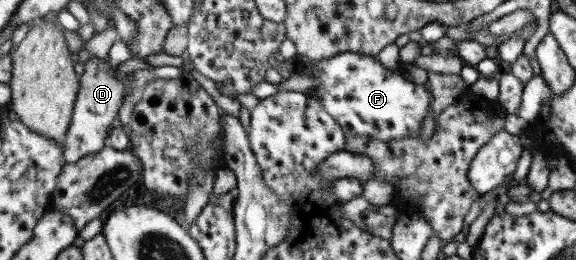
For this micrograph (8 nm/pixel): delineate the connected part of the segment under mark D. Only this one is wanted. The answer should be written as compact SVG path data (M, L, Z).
M93 56L84 64L84 70L71 129L67 133L64 143L64 158L68 163L82 161L85 157L98 154L100 150L107 147L114 120L116 120L120 108L124 106L124 98L126 98L126 94L132 94L132 90L134 90L134 86L132 86L133 72L121 76L116 73L116 67L112 67L108 59Z

